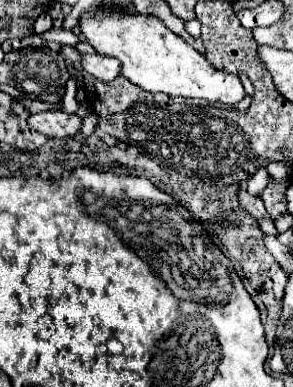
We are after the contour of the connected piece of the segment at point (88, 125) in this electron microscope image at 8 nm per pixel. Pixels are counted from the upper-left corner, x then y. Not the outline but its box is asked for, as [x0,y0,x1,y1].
[81,114,99,138]

